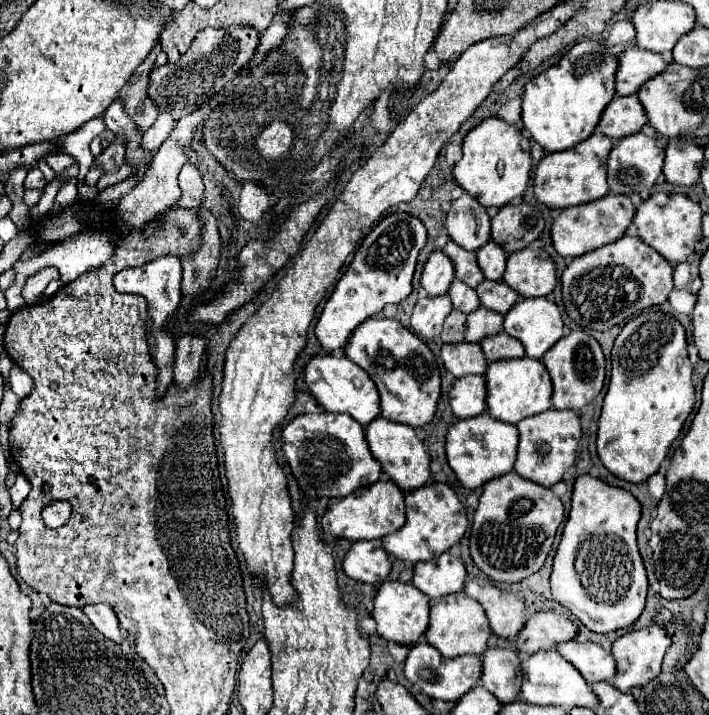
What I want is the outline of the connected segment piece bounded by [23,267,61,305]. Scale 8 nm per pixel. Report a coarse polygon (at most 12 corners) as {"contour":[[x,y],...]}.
{"contour":[[45,267],[25,281],[25,301],[37,303],[43,289],[59,279],[55,267]]}

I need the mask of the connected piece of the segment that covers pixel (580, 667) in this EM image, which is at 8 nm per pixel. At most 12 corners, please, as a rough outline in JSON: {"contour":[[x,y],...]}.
{"contour":[[597,643],[555,647],[587,683],[609,681],[615,659]]}

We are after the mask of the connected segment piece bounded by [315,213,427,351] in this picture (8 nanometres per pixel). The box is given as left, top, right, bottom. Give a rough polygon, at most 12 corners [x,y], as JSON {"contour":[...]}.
{"contour":[[391,213],[355,251],[315,325],[325,351],[411,293],[427,231]]}

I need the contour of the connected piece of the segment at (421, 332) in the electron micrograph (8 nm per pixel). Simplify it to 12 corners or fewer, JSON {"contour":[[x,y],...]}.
{"contour":[[449,295],[419,299],[415,335],[437,341],[451,311]]}

